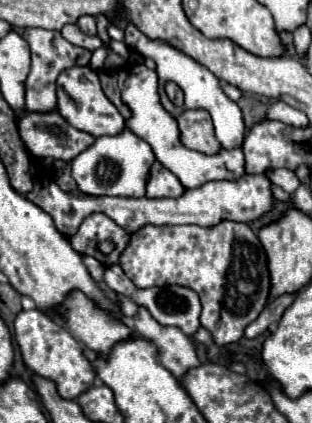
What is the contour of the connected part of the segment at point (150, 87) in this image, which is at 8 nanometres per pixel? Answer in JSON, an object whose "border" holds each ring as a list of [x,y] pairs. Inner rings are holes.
{"border":[[[131,65],[127,69],[127,79],[121,87],[121,99],[131,109],[131,119],[127,119],[125,127],[151,145],[151,149],[155,153],[155,159],[161,165],[165,165],[173,175],[177,175],[177,179],[181,181],[183,187],[193,189],[193,187],[199,187],[207,181],[221,181],[221,179],[235,181],[241,175],[245,175],[245,171],[243,171],[243,151],[241,149],[231,149],[231,151],[223,149],[221,153],[209,157],[209,155],[203,155],[199,151],[191,151],[181,143],[181,133],[179,133],[179,127],[177,127],[177,119],[171,117],[159,101],[159,83],[157,83],[157,73],[155,71],[147,69],[145,65]]]}

